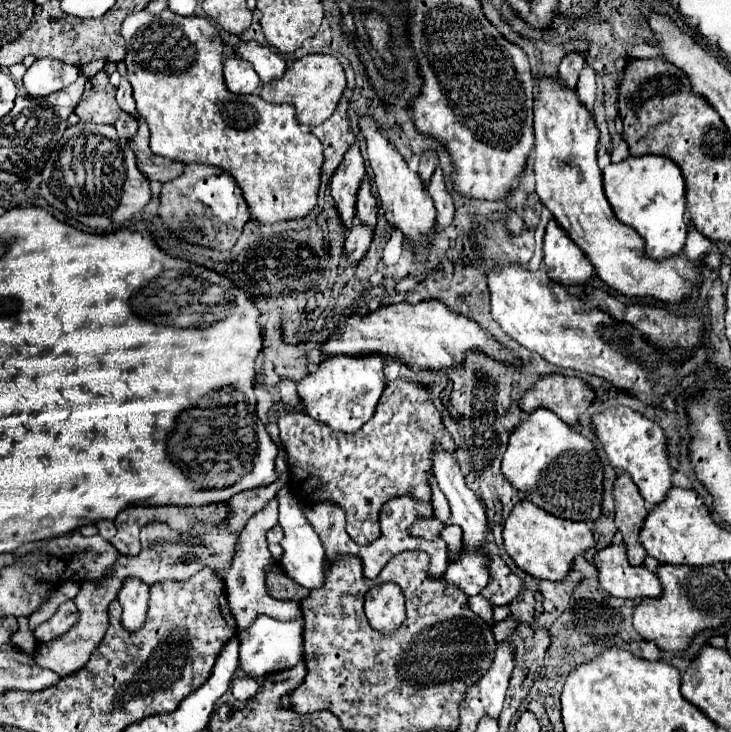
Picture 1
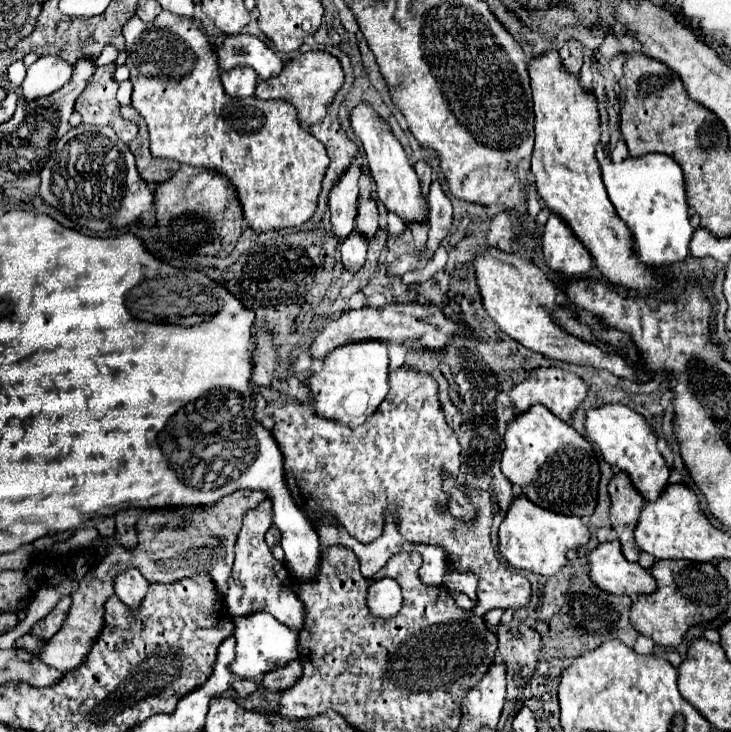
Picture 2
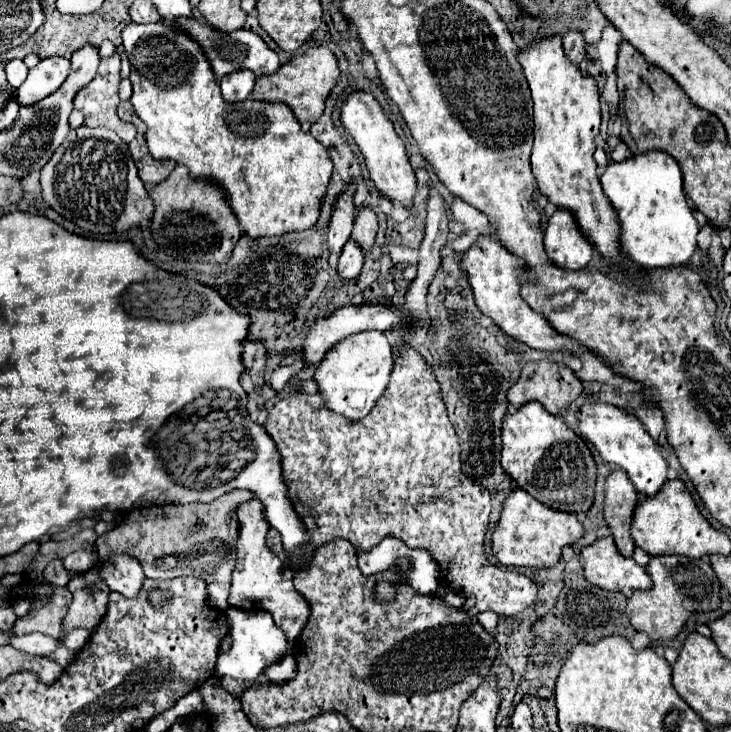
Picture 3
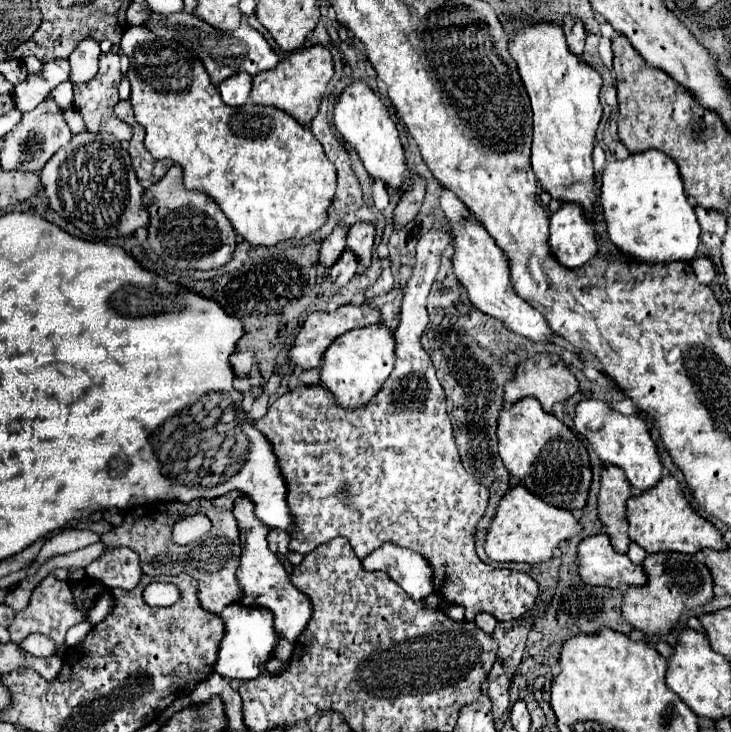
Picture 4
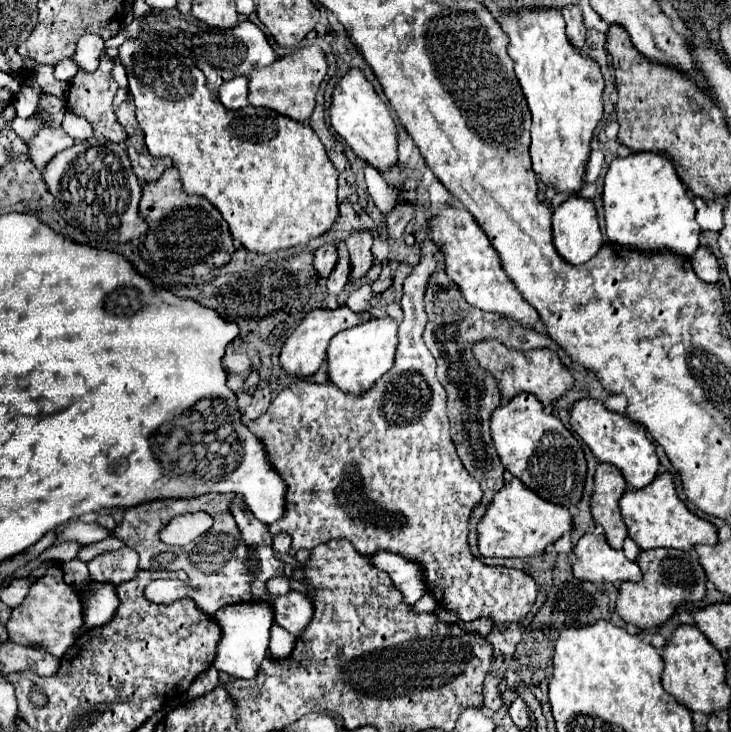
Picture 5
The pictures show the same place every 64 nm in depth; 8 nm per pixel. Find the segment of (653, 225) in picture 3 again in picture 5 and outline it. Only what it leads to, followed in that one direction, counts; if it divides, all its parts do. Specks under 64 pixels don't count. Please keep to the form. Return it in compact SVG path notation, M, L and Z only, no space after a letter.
M638 152L628 158L614 158L604 176L606 234L612 244L638 252L666 250L692 256L700 246L700 226L694 220L696 208L680 182L674 164L658 152Z

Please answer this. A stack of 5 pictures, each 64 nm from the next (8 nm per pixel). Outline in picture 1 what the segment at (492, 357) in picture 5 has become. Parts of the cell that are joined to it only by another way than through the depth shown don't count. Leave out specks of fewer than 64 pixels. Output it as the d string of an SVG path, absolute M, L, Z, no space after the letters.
M552 374L544 376L544 380L540 380L540 384L532 388L532 392L524 394L524 400L520 400L520 408L524 414L546 408L552 410L566 424L576 426L580 414L584 414L594 400L596 392L584 380L576 376Z

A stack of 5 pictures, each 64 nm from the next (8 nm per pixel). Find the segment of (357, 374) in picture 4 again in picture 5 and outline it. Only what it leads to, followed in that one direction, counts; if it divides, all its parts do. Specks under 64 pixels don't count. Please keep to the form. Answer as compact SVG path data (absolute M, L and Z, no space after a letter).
M392 318L376 320L358 324L356 328L344 330L336 334L330 340L326 362L328 362L328 380L340 388L344 394L350 396L362 396L366 394L392 366L394 366L394 354L396 354L396 332L398 322Z

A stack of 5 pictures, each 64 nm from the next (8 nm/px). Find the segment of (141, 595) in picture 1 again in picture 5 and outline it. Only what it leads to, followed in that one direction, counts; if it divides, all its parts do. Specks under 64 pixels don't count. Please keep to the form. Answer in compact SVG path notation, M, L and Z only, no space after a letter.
M120 548L96 556L90 564L90 578L104 584L122 584L136 578L138 556L132 548Z

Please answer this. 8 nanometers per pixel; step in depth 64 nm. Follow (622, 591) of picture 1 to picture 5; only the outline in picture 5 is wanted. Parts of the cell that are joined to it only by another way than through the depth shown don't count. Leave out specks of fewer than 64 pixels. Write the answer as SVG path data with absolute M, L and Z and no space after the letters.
M584 534L576 548L574 576L588 582L640 582L642 572L636 562L630 562L624 552L616 552L608 546L604 534Z

